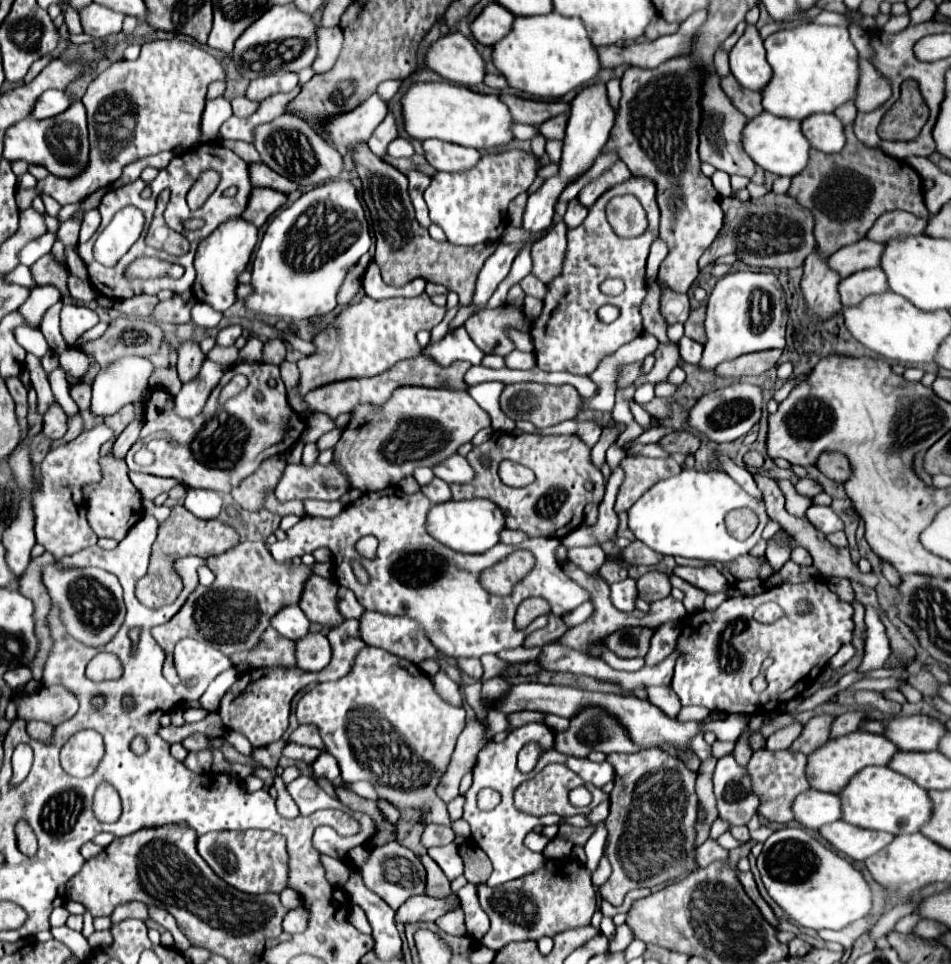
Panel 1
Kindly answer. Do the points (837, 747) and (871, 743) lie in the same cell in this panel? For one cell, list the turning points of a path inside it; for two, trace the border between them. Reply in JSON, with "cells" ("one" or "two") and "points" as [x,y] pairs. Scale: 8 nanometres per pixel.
{"cells":"one","points":[[854,742]]}

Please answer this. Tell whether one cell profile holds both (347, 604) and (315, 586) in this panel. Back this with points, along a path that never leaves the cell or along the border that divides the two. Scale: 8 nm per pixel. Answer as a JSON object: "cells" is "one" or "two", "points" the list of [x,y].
{"cells":"two","points":[[341,587],[337,593],[336,605],[338,612],[345,619]]}

